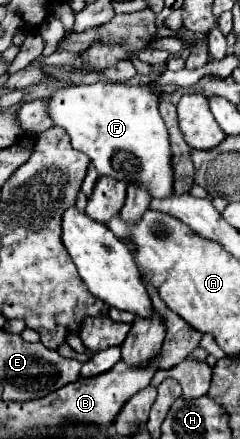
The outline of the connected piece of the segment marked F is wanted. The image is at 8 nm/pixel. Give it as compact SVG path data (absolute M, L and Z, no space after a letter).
M98 82L98 84L78 84L60 88L48 102L48 114L56 126L64 128L70 138L72 146L94 160L94 168L98 176L110 176L134 186L144 188L152 198L168 198L174 194L174 168L172 168L172 150L170 138L164 120L158 112L156 94L152 94L152 84L112 84L112 82Z

